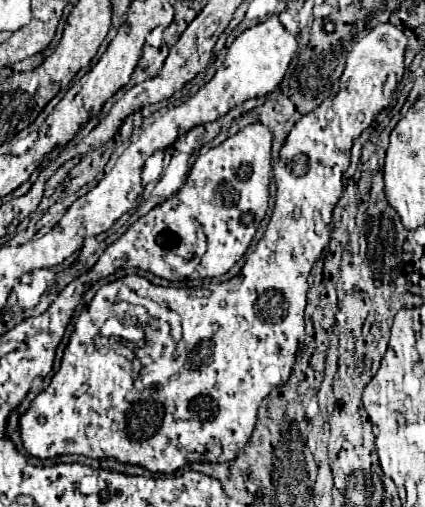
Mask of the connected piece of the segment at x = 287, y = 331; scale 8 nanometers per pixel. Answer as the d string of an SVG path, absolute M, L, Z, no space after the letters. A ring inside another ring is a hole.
M377 24L367 36L363 36L361 40L355 42L353 50L349 52L347 56L347 62L345 62L345 70L341 74L341 90L337 92L337 96L333 100L327 100L325 104L321 104L319 108L315 108L313 112L305 114L295 126L293 130L289 132L283 148L281 148L281 158L285 158L285 166L281 172L275 172L275 184L277 184L277 200L275 200L275 208L273 208L273 214L271 214L271 220L269 220L269 226L265 230L265 236L259 240L257 248L247 256L245 260L245 266L241 270L241 274L229 282L221 282L221 284L215 284L215 286L207 286L207 288L165 288L165 296L163 296L163 302L159 302L161 306L169 308L169 310L177 310L181 314L181 324L183 324L183 346L179 346L177 342L173 344L171 340L165 340L165 352L163 356L159 358L151 358L149 364L141 364L139 358L125 358L121 354L115 354L115 350L107 350L107 352L101 352L97 346L95 346L95 336L99 334L99 326L103 326L103 322L115 314L115 308L113 308L113 302L107 300L105 296L105 288L113 288L113 298L117 296L117 288L121 288L121 282L111 282L111 284L105 284L99 292L99 296L95 296L95 300L85 306L85 310L81 312L81 316L77 318L77 324L75 324L75 332L71 334L69 338L69 344L65 348L65 358L61 362L61 368L59 372L53 376L51 384L47 386L47 390L43 390L31 404L31 408L27 410L27 414L23 414L19 418L19 424L21 424L21 440L23 440L23 446L25 450L31 454L31 456L37 456L37 458L53 458L53 456L59 456L59 454L83 454L83 456L89 456L89 458L115 458L119 462L125 462L125 464L137 464L137 466L143 466L147 468L149 472L161 472L161 474L167 474L167 472L175 472L179 468L185 466L187 462L187 454L191 452L197 452L201 456L201 460L205 462L229 462L233 460L239 450L249 442L251 434L253 434L253 428L255 428L255 420L257 420L257 408L261 404L261 400L279 384L287 382L291 374L291 366L295 362L295 354L299 350L299 344L305 340L305 322L303 322L303 314L305 314L305 306L307 306L307 290L309 290L309 272L313 268L313 264L317 262L317 258L321 256L323 248L329 244L329 222L331 222L331 212L333 212L333 206L337 204L341 192L343 192L343 174L345 170L349 168L349 158L351 158L351 144L353 140L367 129L373 118L383 110L387 108L395 95L398 84L403 76L403 54L405 54L405 46L407 46L407 38L405 34L393 26L393 24ZM263 292L263 320L259 316L259 310L257 310L257 300L259 300L259 294ZM227 306L227 318L223 320L221 316L221 308Z

